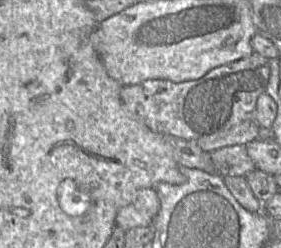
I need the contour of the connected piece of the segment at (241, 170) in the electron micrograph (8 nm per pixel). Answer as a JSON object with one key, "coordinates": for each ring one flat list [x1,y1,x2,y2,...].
{"coordinates":[[234,145,211,152,211,160,216,174,224,176,244,176,255,170,255,165,249,157,245,145]]}

